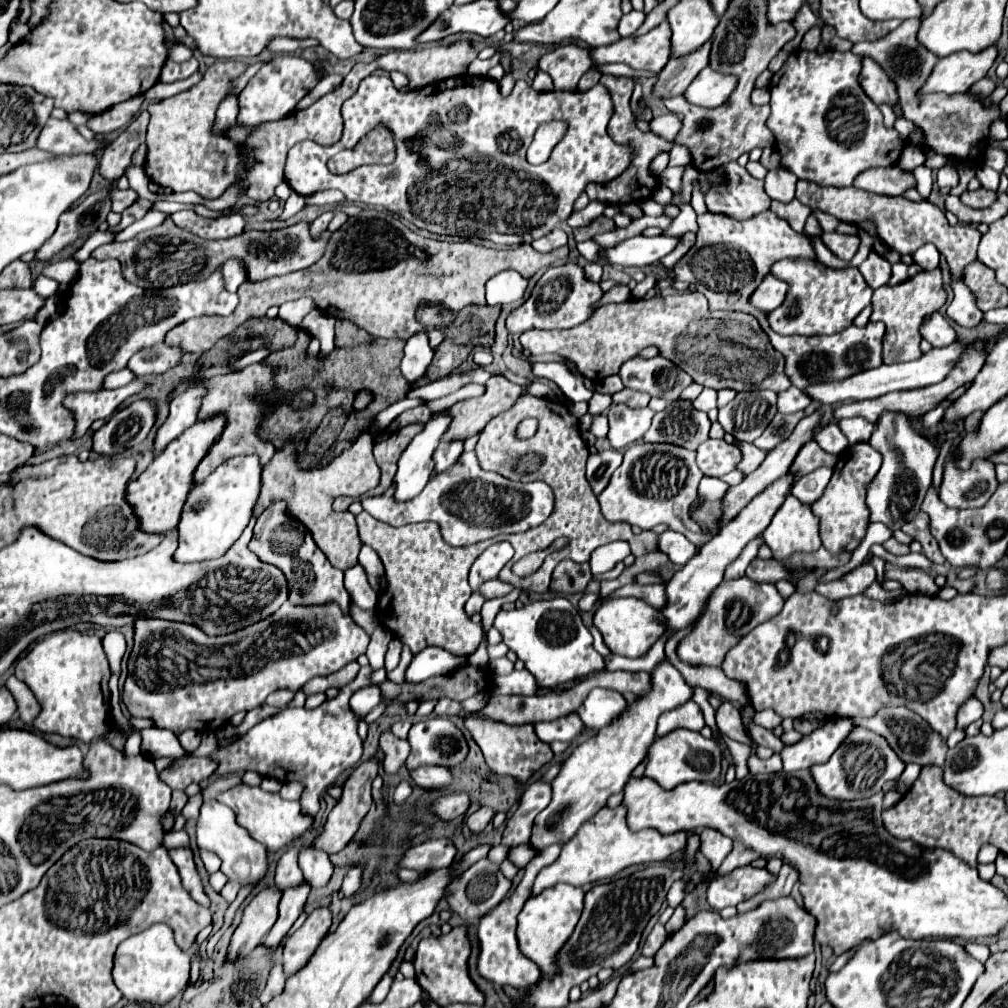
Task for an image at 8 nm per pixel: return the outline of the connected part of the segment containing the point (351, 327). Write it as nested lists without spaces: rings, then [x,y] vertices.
[[[337,320],[335,326],[335,342],[337,346],[355,346],[355,344],[367,344],[367,340],[371,338],[369,334],[365,334],[363,330],[357,330],[357,326],[349,320]]]

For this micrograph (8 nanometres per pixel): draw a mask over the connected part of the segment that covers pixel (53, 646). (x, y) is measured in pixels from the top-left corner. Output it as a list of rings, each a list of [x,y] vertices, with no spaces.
[[[59,630],[53,634],[47,634],[35,642],[35,646],[17,662],[15,676],[25,682],[31,692],[35,694],[41,712],[33,720],[33,728],[37,732],[55,732],[61,736],[77,738],[83,742],[93,742],[95,738],[103,738],[111,728],[111,712],[109,712],[109,678],[111,678],[111,666],[109,658],[103,652],[101,638],[95,634],[85,634],[79,630]]]

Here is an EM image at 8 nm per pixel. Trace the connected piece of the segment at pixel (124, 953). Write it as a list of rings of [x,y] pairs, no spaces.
[[[153,924],[151,928],[127,938],[115,952],[115,960],[113,960],[113,982],[115,986],[123,992],[123,996],[127,1000],[133,1002],[147,1002],[147,1004],[167,1004],[169,1000],[173,1000],[175,996],[179,996],[187,984],[189,984],[189,970],[191,970],[191,954],[183,952],[175,940],[173,940],[173,932],[167,924]]]

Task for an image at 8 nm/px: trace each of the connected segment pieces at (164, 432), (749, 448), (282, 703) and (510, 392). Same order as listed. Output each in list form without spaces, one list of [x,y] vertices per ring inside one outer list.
[[[191,388],[177,396],[169,406],[169,416],[163,422],[163,426],[157,430],[155,442],[153,442],[153,456],[161,454],[169,442],[173,442],[177,436],[181,436],[189,426],[195,424],[195,412],[199,410],[199,402],[203,398],[203,388]]]
[[[739,442],[737,446],[743,450],[743,462],[737,468],[743,470],[743,472],[747,472],[747,474],[753,472],[763,462],[765,452],[759,450],[755,444],[749,444],[749,442]]]
[[[277,690],[267,697],[266,704],[283,709],[293,699],[294,695],[295,693],[290,690]]]
[[[491,376],[485,384],[483,396],[461,400],[445,410],[447,416],[451,416],[451,422],[447,432],[441,436],[441,442],[465,440],[479,434],[491,418],[513,406],[515,398],[519,398],[521,392],[523,388],[519,384],[513,384],[505,376]]]

